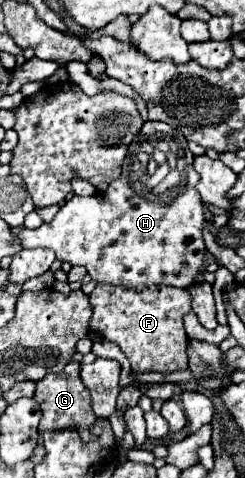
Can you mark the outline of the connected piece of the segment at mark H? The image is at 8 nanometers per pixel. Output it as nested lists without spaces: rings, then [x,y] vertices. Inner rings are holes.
[[[146,121],[128,147],[122,175],[108,185],[106,193],[94,193],[90,197],[74,195],[60,207],[50,223],[42,223],[34,231],[24,229],[18,239],[26,249],[52,249],[56,259],[68,261],[72,265],[84,265],[88,275],[98,283],[122,285],[130,289],[140,285],[190,287],[196,283],[206,257],[202,239],[204,205],[196,191],[198,179],[200,177],[194,171],[194,155],[190,153],[184,135],[174,131],[168,123]]]

